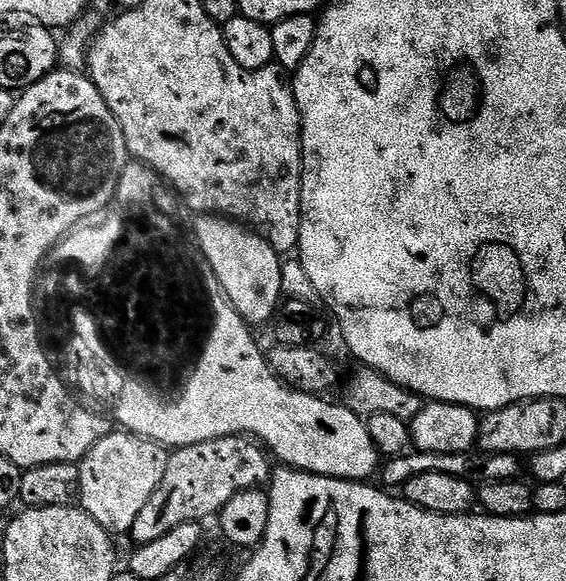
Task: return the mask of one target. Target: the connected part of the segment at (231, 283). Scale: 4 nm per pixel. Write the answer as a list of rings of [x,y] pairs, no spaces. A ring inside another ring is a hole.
[[[204,214],[195,219],[192,230],[197,244],[211,265],[224,295],[230,297],[233,307],[251,327],[269,324],[282,301],[281,254],[268,245],[266,239],[231,220]]]

